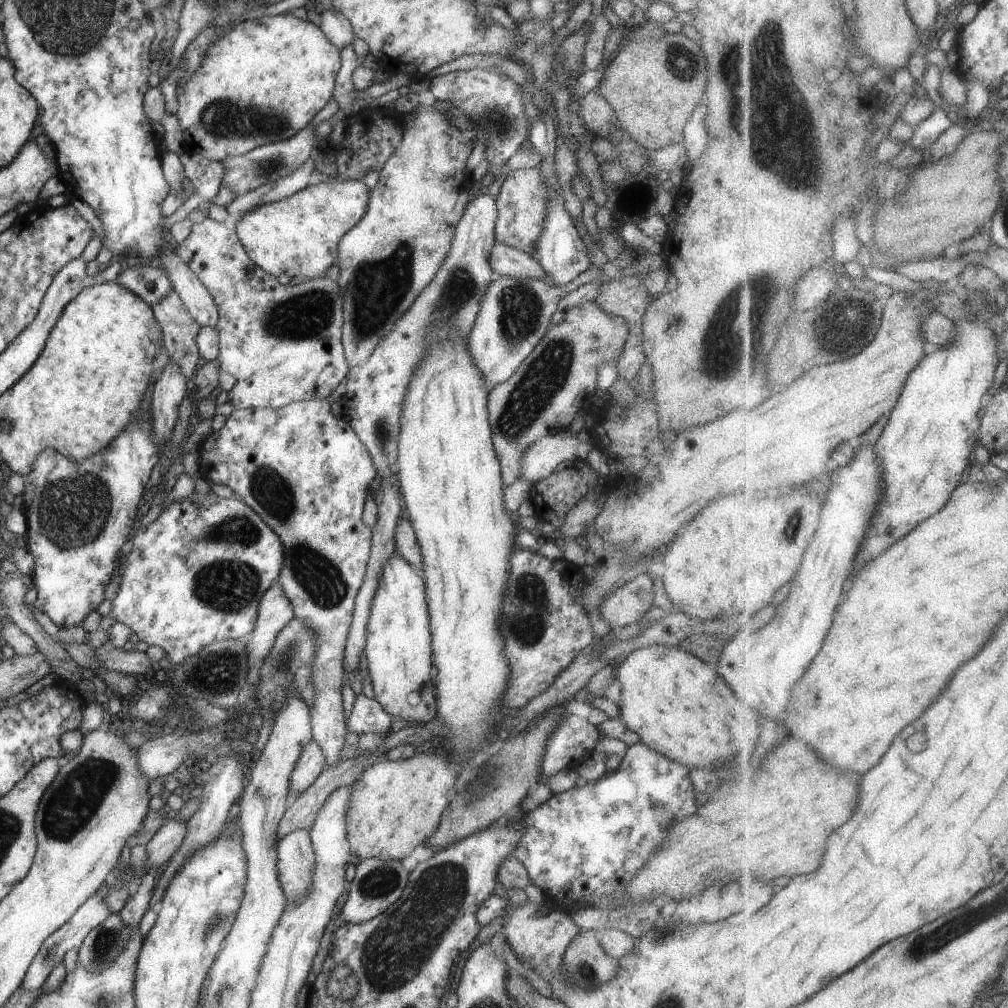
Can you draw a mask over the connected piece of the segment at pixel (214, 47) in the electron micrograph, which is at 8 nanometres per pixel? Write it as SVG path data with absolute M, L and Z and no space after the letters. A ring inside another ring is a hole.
M282 14L256 18L255 20L248 20L242 23L238 22L236 26L226 31L207 49L202 63L199 65L199 68L195 70L196 73L178 90L178 103L180 107L178 108L176 116L185 134L184 149L186 152L197 154L200 158L219 162L229 155L244 155L260 145L290 139L300 130L306 128L316 114L333 98L335 81L340 68L341 52L326 39L322 30L310 21L303 21L294 16Z

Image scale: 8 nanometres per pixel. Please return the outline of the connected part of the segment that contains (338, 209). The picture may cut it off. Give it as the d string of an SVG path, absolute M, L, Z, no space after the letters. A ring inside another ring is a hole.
M326 180L318 185L306 186L293 196L278 202L268 202L252 208L233 224L236 235L248 257L264 272L274 277L287 274L299 283L325 277L328 268L338 261L338 242L342 236L360 222L369 204L370 191L362 180Z

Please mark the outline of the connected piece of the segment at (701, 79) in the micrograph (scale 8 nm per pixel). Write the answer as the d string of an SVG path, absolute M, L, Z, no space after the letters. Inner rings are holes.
M668 33L659 39L626 42L616 58L605 68L596 90L614 109L621 128L629 132L640 147L657 151L670 143L682 142L681 131L704 94L707 78L707 62L702 44L683 33Z

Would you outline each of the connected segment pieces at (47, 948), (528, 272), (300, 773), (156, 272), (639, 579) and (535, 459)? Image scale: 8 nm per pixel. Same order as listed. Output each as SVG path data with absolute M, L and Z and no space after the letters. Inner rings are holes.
M102 886L93 896L90 896L76 912L74 916L62 924L55 932L52 932L40 946L40 950L36 954L34 960L32 960L30 967L26 970L24 980L22 980L22 990L28 993L34 992L36 988L42 988L42 984L46 984L49 978L50 972L58 966L58 964L64 963L64 956L68 950L79 950L82 946L82 942L86 939L86 936L90 934L92 928L97 928L98 924L102 924L110 914L110 908L104 904L104 894L106 894L106 886Z
M494 242L490 250L490 268L494 270L496 277L532 278L552 285L552 280L546 276L546 272L542 272L544 268L538 260L534 260L528 252L511 248L502 242Z
M314 740L306 744L302 755L291 774L290 792L294 798L298 797L314 780L322 774L326 767L326 756Z
M136 263L126 268L113 282L134 292L150 308L152 304L158 304L164 296L170 296L170 292L174 292L174 284L166 276L166 272L162 268L154 268L148 264Z
M641 573L612 592L608 600L602 602L597 616L606 620L613 630L623 628L651 610L654 598L653 577L649 573Z
M570 432L540 438L524 450L518 478L532 484L539 482L546 479L562 462L586 460L594 446L592 441L582 442Z

